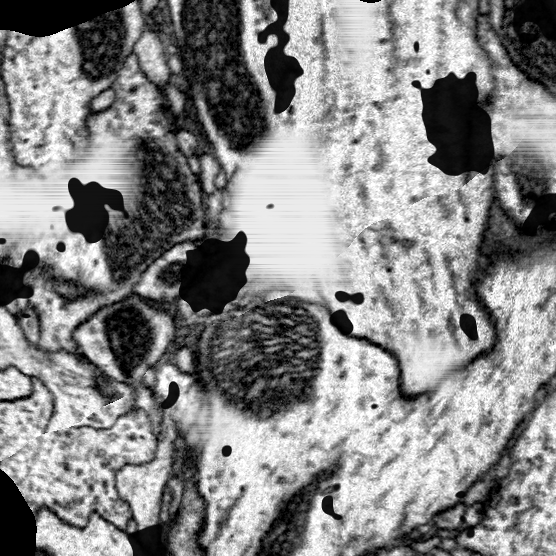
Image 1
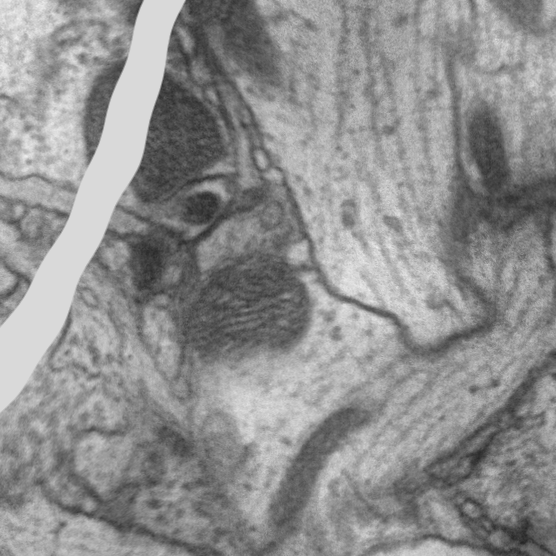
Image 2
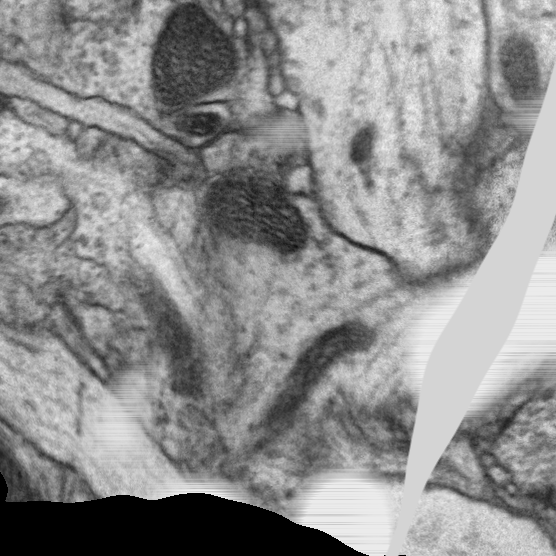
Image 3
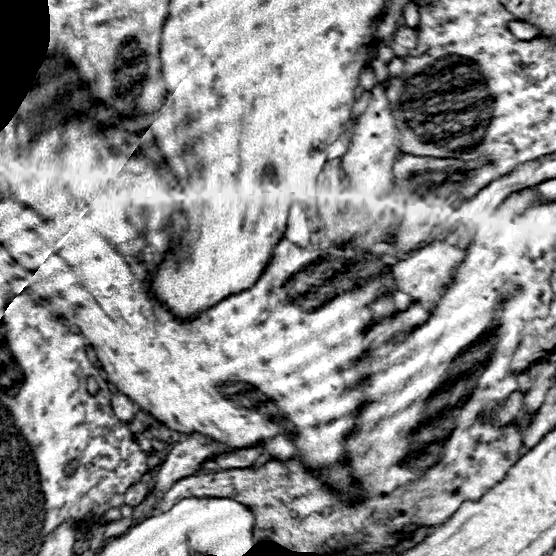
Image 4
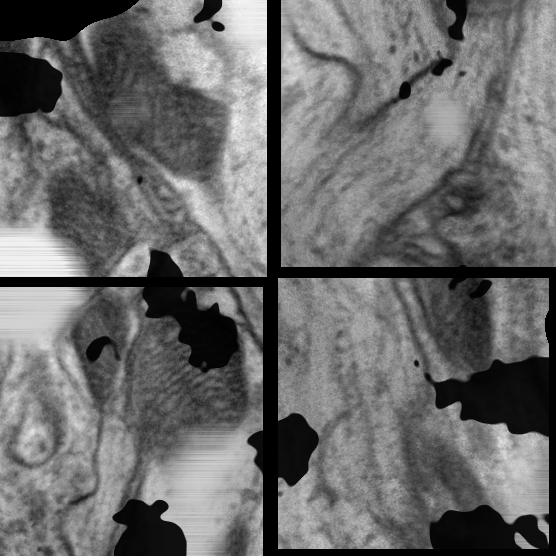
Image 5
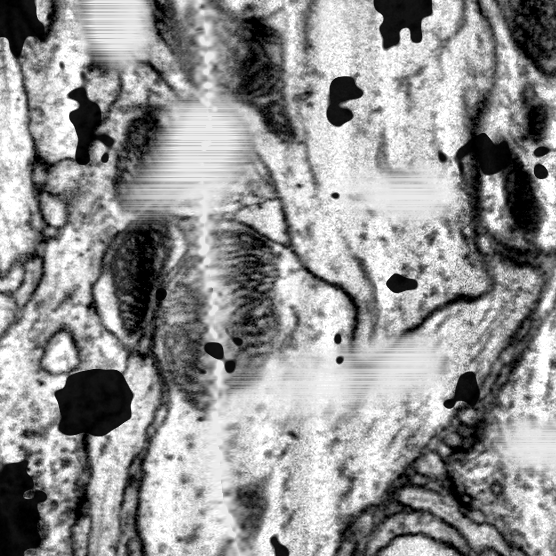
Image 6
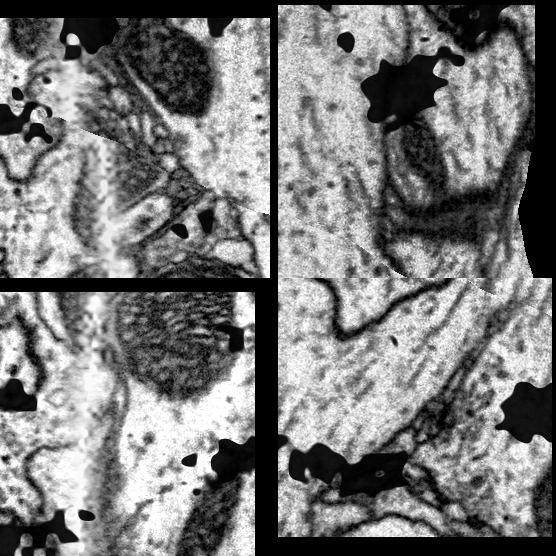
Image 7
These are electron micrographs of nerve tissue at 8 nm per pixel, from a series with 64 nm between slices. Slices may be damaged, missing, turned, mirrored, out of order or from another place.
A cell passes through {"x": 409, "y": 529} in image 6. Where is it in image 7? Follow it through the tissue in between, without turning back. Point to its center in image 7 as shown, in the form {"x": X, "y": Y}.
{"x": 396, "y": 499}

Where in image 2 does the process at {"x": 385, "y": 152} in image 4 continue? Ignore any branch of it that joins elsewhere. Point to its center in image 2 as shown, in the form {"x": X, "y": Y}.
{"x": 250, "y": 177}

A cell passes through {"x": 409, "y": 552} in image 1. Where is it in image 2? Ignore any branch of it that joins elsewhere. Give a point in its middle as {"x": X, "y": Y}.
{"x": 388, "y": 504}

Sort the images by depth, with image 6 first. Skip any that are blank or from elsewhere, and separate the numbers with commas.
6, 5, 7, 1, 2, 3, 4

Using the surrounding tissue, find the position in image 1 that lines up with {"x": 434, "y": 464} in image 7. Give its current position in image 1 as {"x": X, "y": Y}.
{"x": 485, "y": 541}

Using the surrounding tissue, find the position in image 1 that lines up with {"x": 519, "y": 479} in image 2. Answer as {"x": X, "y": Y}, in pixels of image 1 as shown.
{"x": 528, "y": 531}

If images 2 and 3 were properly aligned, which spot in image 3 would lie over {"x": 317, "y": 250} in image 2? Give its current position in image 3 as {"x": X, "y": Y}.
{"x": 316, "y": 180}

